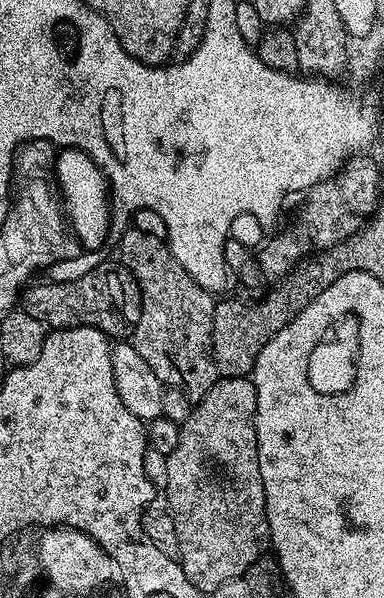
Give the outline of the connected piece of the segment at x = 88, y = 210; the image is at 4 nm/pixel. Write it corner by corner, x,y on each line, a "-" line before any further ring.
64,147
56,155
55,175
72,233
86,251
100,251
109,236
111,222
113,223
110,183
103,170
83,150

